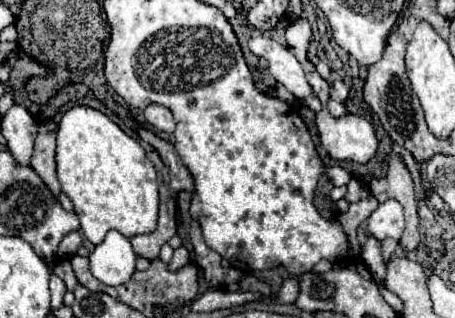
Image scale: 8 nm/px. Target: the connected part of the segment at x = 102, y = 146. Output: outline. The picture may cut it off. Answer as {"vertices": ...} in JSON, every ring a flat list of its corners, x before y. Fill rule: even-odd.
{"vertices":[[73,106,61,116,57,130,55,162,61,188,71,198,83,234,89,238,89,242,93,244,101,242,109,230,121,230,121,234,133,236,133,234,147,234,157,228,159,194,157,194,157,172,153,168,153,162,147,158,139,141,127,136,103,112,89,106]]}

